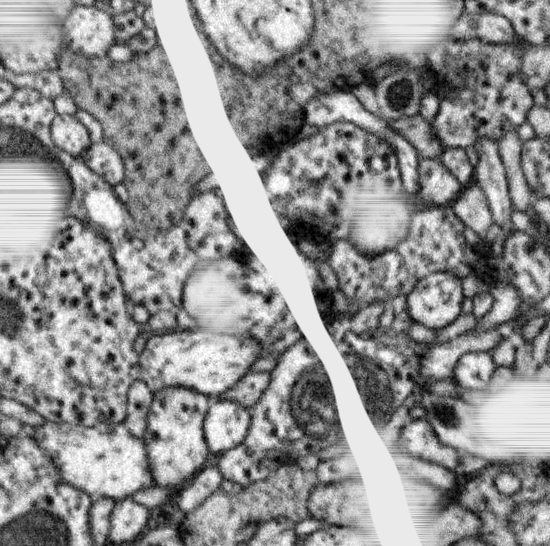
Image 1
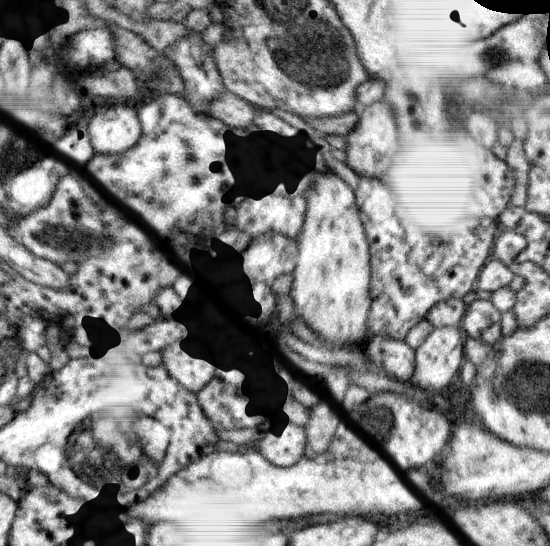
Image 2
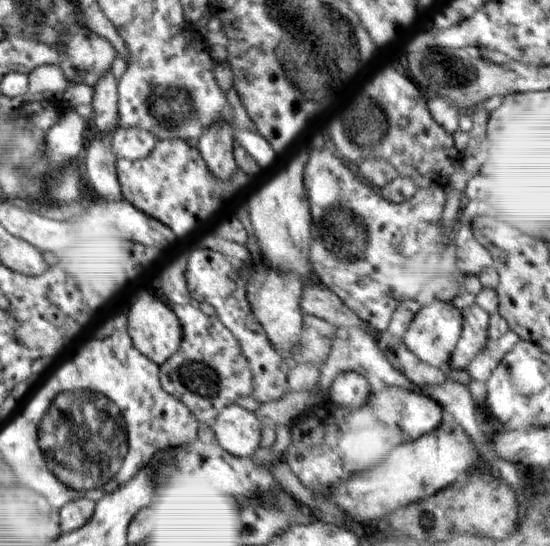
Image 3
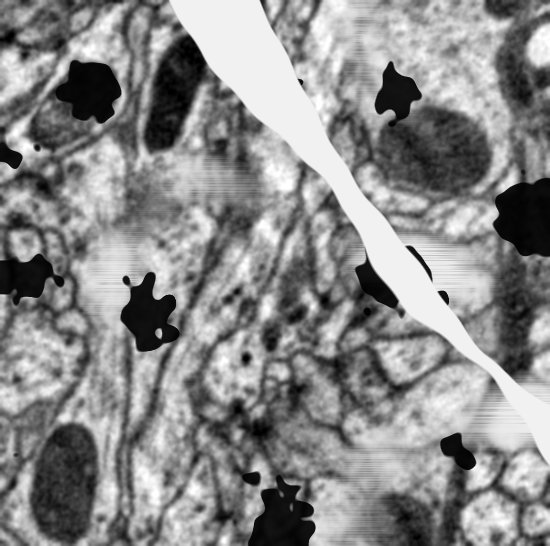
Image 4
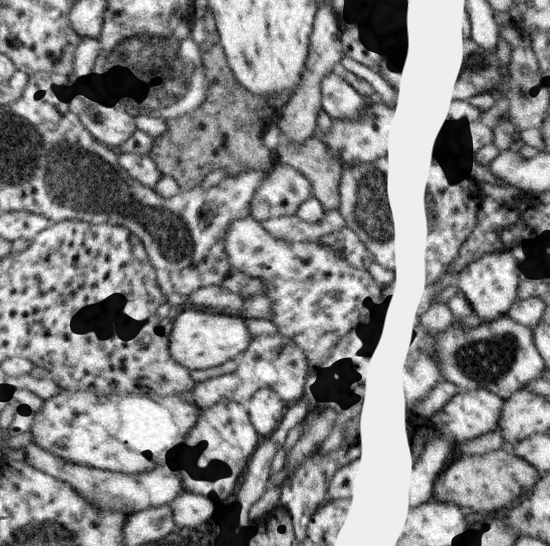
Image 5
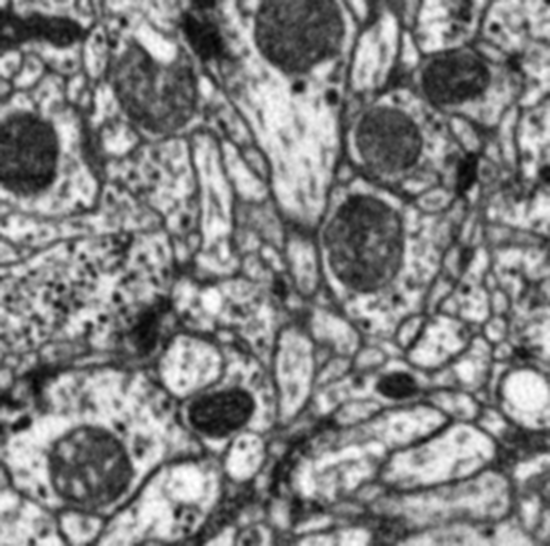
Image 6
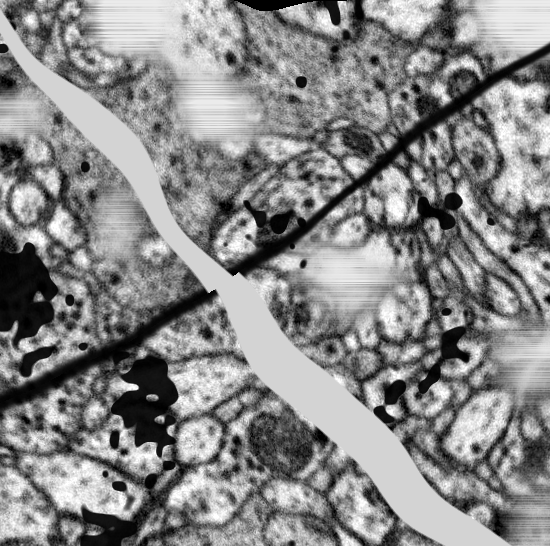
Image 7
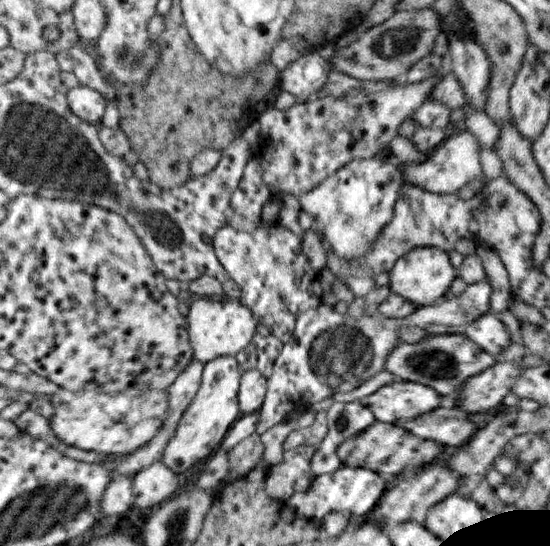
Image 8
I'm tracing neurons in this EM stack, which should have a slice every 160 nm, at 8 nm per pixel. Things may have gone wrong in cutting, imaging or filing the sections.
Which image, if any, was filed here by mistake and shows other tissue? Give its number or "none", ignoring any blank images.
4

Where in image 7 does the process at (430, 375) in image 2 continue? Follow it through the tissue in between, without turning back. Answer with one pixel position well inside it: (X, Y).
(403, 311)

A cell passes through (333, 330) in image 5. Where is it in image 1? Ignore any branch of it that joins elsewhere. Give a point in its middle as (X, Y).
(245, 295)

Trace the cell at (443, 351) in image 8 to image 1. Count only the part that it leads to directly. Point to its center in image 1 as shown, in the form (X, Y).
(455, 421)

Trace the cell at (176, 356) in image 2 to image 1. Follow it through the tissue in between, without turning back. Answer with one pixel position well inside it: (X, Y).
(210, 363)

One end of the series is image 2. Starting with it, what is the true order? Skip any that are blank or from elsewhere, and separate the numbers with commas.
2, 3, 6, 5, 8, 1, 7

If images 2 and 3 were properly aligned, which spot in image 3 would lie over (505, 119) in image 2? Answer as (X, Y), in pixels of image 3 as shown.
(476, 99)

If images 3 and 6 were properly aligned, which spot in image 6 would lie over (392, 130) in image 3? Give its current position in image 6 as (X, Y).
(423, 144)

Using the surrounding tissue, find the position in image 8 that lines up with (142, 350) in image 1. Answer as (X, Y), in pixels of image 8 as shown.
(184, 316)

